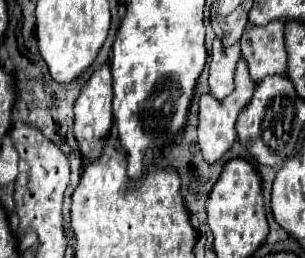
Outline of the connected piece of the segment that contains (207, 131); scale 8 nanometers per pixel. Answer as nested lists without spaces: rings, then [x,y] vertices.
[[[240,57],[238,65],[236,65],[236,73],[234,73],[234,91],[226,99],[218,101],[210,93],[200,95],[200,101],[198,101],[198,143],[200,143],[202,155],[208,163],[216,163],[236,141],[234,123],[236,123],[236,117],[242,111],[242,107],[252,99],[252,93],[254,93],[254,81],[250,77],[246,61],[242,61],[242,57]]]

